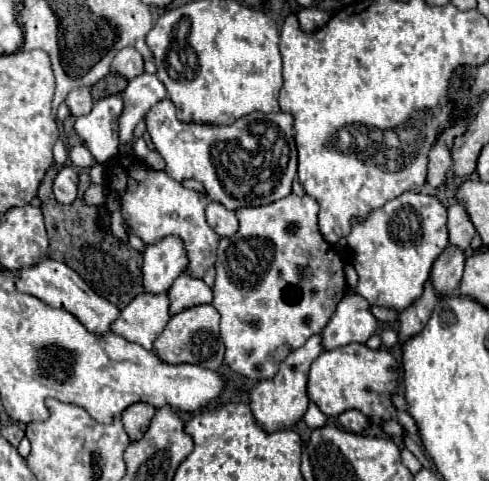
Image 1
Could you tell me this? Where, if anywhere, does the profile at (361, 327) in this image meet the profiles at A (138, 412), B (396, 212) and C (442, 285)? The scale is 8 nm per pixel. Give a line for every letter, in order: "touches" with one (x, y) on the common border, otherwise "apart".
A: apart
B: touches (362, 296)
C: apart

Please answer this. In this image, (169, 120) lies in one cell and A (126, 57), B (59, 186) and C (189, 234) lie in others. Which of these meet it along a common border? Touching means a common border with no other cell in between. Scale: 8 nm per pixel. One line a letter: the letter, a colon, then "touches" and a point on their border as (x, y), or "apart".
A: apart
B: apart
C: touches (171, 177)

